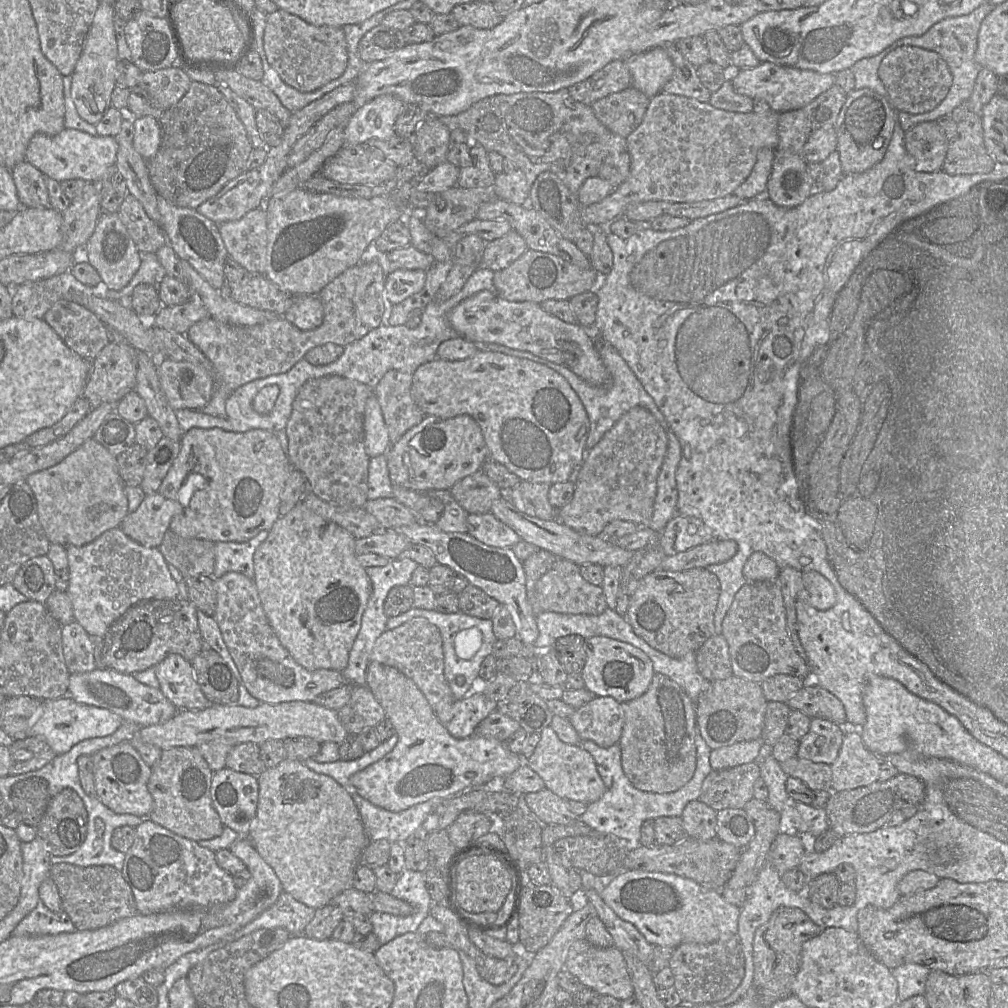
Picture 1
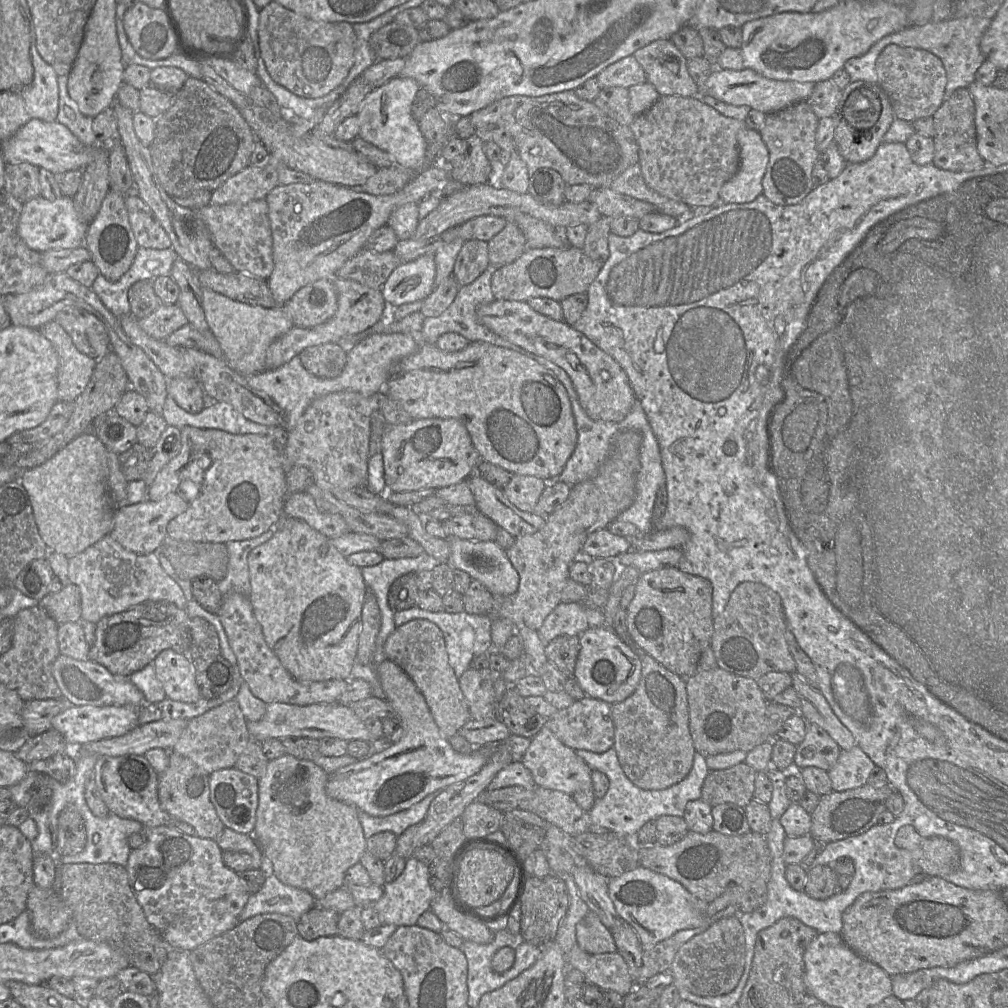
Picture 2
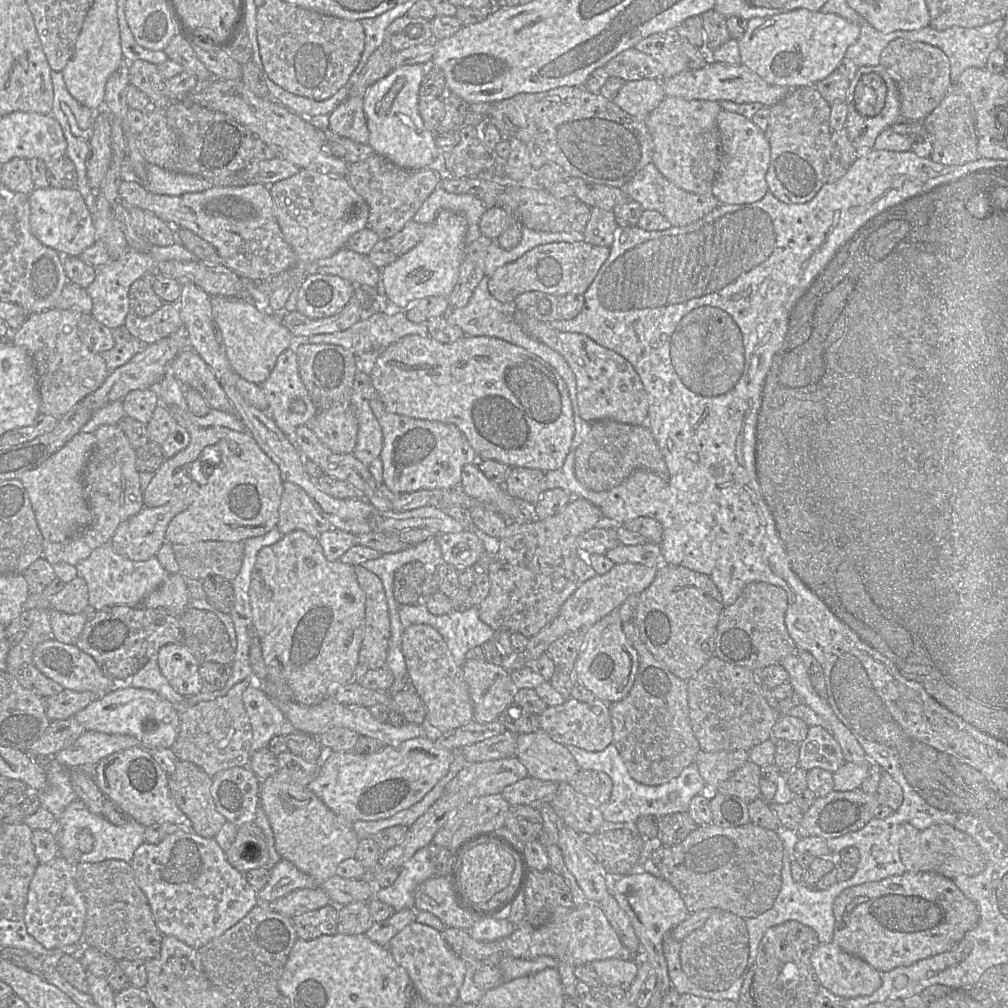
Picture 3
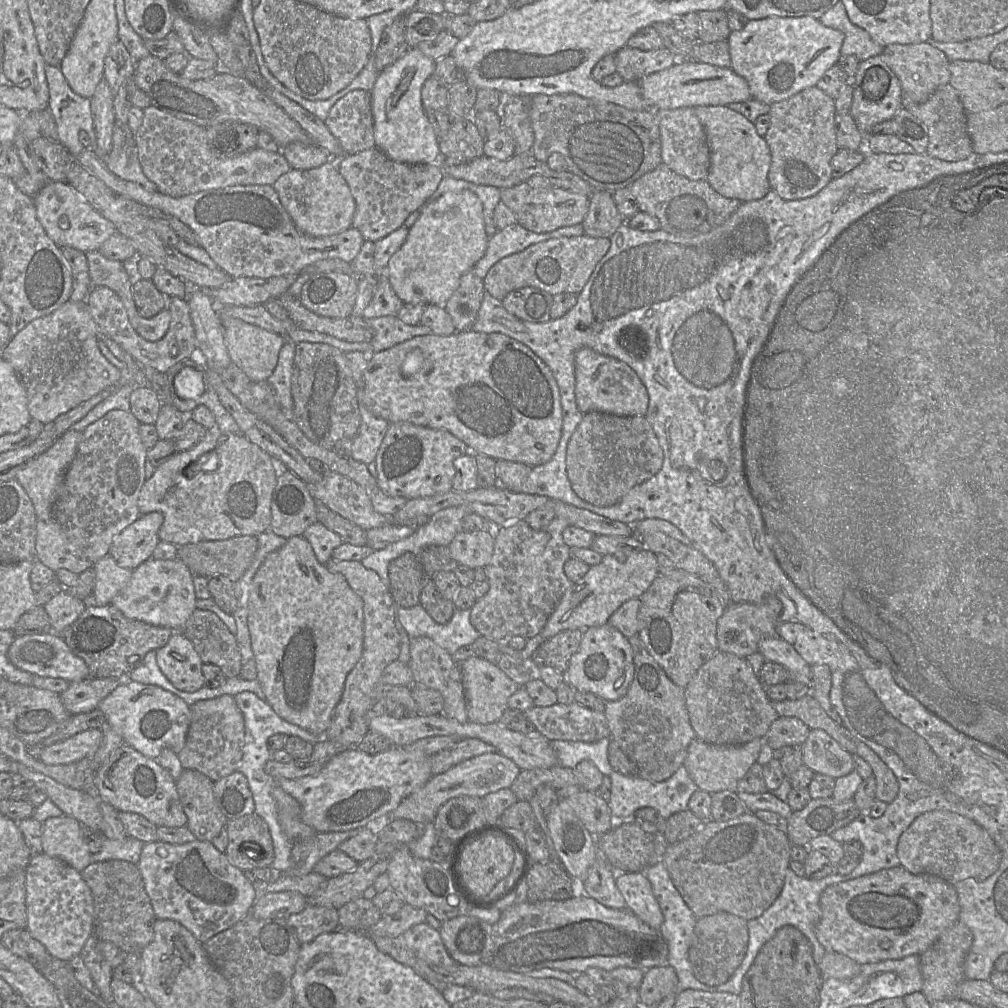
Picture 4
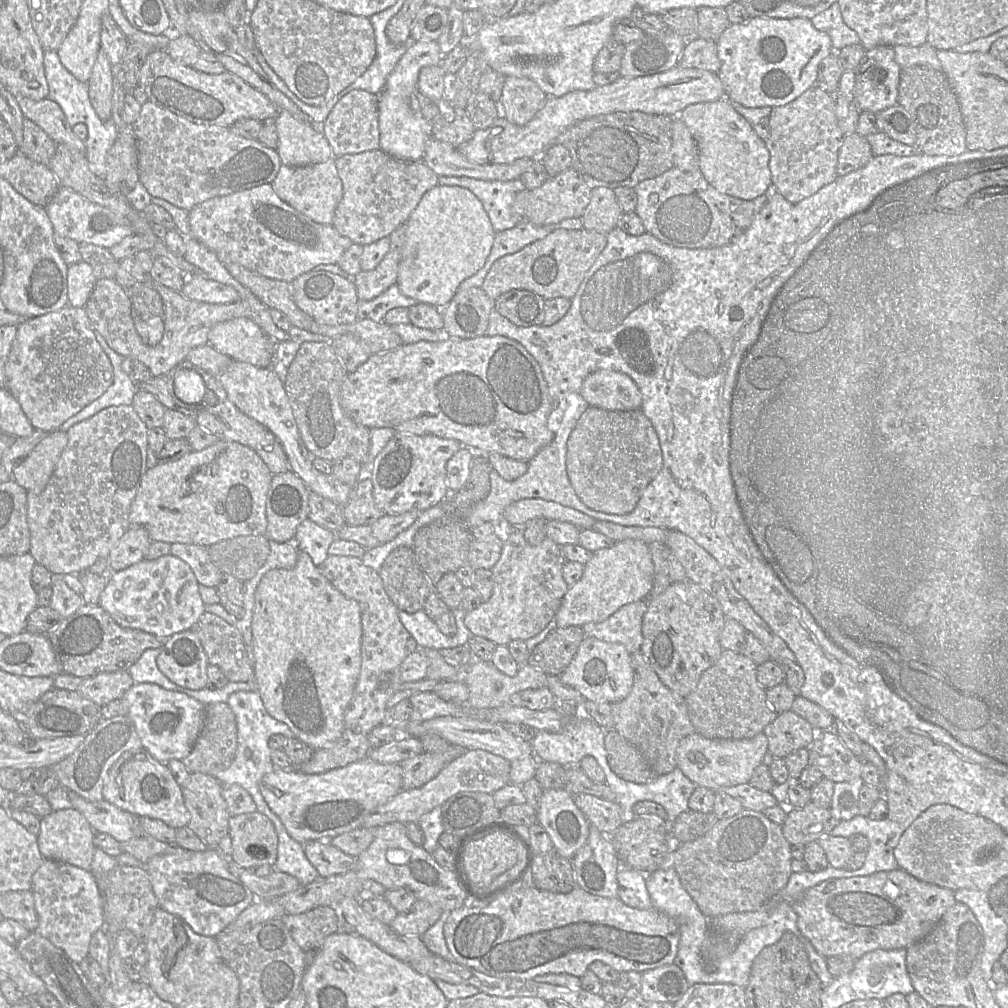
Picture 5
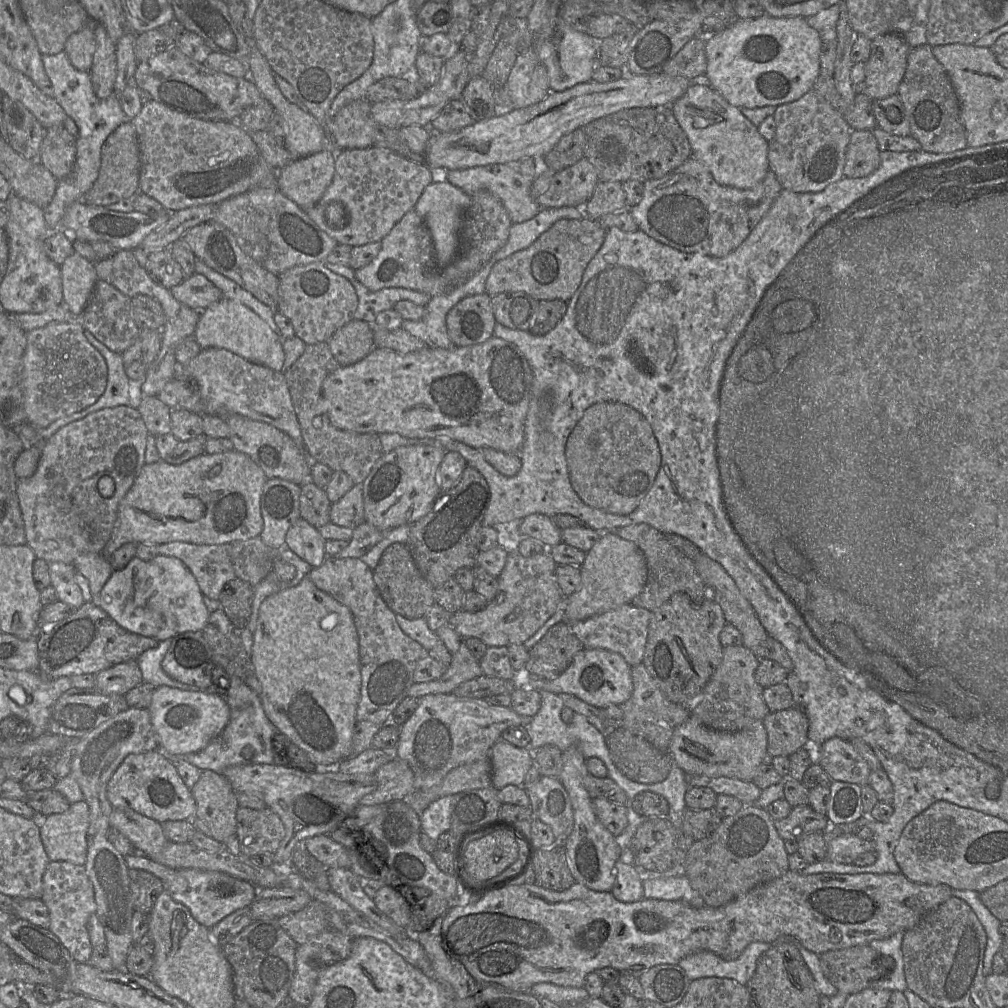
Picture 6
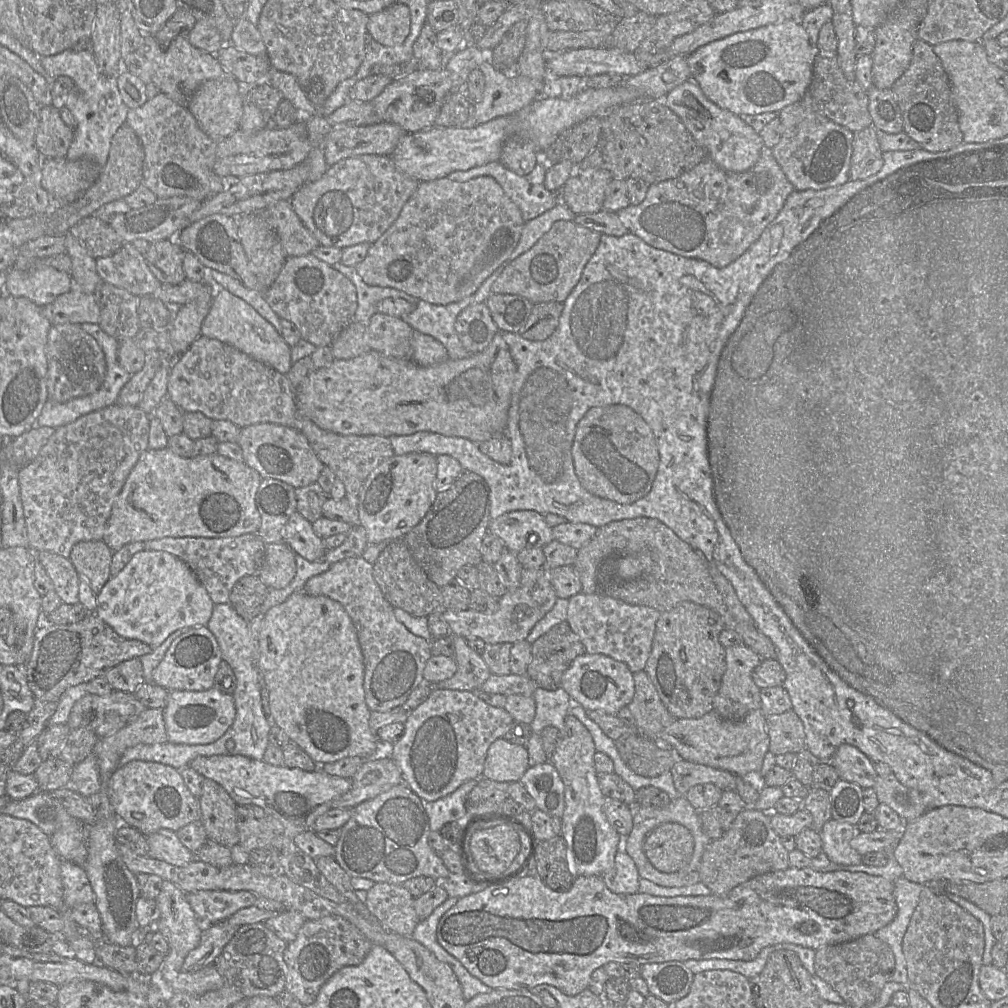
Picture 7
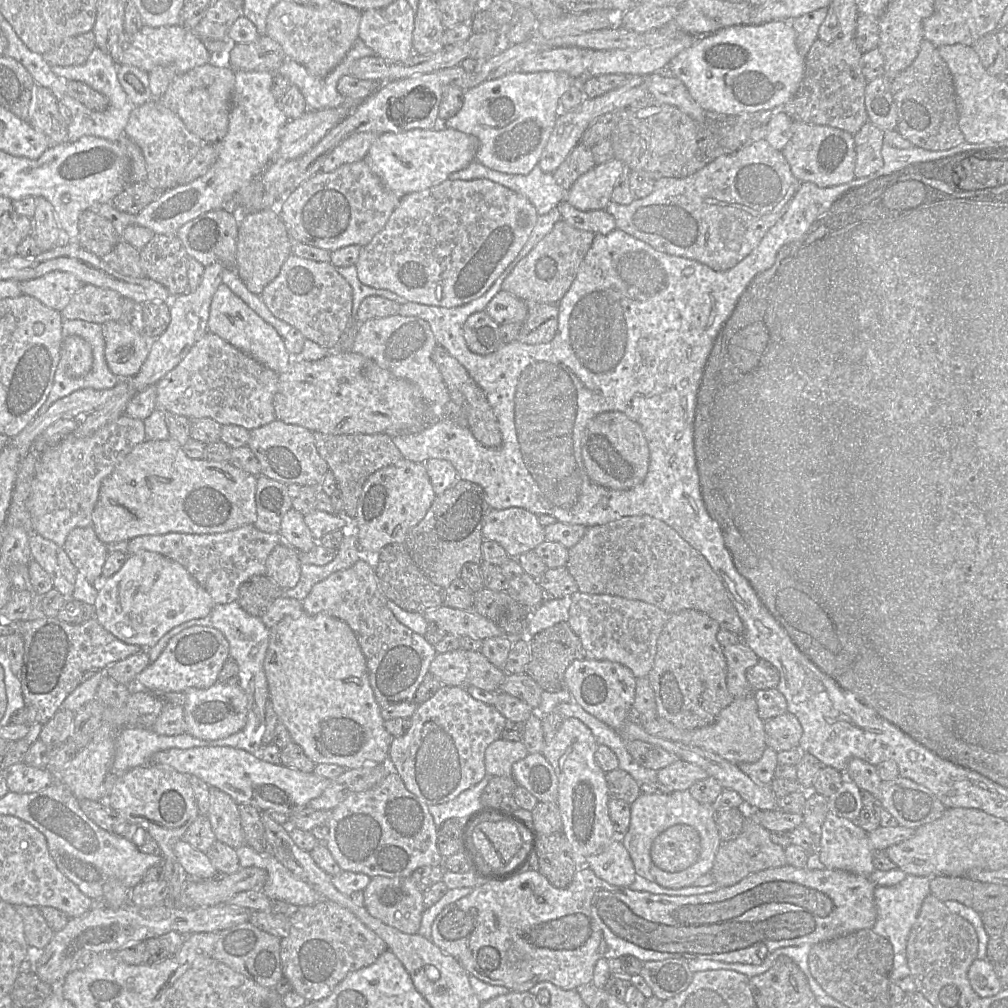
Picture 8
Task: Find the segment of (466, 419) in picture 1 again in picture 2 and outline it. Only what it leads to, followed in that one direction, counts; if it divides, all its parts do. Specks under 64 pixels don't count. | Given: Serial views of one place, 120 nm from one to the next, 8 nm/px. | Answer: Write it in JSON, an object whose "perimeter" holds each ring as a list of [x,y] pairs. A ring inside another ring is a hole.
{"perimeter":[[[422,418],[406,424],[386,425],[381,436],[384,479],[387,492],[408,492],[452,486],[476,473],[481,457],[465,425],[455,418]]]}

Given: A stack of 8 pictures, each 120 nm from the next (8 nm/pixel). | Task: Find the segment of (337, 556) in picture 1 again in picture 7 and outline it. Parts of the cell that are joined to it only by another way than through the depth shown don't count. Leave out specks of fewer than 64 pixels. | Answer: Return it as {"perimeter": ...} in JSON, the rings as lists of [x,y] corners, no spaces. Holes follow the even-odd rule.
{"perimeter":[[[305,591],[293,593],[286,601],[271,607],[264,615],[258,640],[258,669],[264,679],[269,696],[269,707],[272,723],[278,725],[289,736],[291,741],[303,749],[318,765],[333,763],[347,757],[371,759],[378,756],[382,749],[376,733],[369,726],[371,711],[365,702],[364,692],[364,657],[357,636],[356,628],[344,607],[326,596],[311,596]]]}

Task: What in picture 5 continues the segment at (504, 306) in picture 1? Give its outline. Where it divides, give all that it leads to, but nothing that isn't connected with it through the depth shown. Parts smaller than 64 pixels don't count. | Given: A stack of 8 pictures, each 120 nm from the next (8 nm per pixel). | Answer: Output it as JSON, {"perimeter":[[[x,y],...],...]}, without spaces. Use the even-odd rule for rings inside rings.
{"perimeter":[[[597,370],[583,381],[581,395],[593,407],[610,411],[640,409],[642,394],[636,383],[626,374],[609,370]]]}

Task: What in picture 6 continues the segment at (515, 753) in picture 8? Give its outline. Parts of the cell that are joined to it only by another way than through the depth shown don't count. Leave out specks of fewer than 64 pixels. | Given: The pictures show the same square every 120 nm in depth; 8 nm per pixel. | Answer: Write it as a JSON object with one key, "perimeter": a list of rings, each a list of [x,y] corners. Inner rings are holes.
{"perimeter":[[[504,739],[498,740],[490,751],[492,786],[502,789],[507,785],[524,787],[527,772],[534,761],[534,751],[517,747]]]}

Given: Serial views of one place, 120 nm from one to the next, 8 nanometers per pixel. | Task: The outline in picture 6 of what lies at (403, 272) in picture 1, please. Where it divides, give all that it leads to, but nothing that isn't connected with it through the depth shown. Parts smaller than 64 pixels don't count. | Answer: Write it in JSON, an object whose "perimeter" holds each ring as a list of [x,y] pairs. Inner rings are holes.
{"perimeter":[[[448,181],[433,182],[428,185],[418,199],[414,210],[428,227],[434,245],[435,264],[440,271],[446,270],[462,256],[461,229],[464,214],[472,198]]]}

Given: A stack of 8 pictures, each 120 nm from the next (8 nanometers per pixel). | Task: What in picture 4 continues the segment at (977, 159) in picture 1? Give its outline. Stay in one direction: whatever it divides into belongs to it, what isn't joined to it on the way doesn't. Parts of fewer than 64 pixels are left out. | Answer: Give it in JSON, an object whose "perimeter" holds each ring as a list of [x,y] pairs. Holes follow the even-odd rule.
{"perimeter":[[[950,83],[938,87],[923,103],[917,103],[903,93],[902,107],[926,126],[929,136],[926,153],[930,156],[945,161],[960,161],[973,153],[965,109],[958,92]]]}

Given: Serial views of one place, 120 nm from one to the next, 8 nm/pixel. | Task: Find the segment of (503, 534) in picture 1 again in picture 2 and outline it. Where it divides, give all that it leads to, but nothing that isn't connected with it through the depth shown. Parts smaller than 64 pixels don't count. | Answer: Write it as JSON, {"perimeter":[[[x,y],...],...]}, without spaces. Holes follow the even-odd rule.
{"perimeter":[[[480,511],[465,512],[442,521],[450,537],[473,541],[494,541],[498,526]]]}

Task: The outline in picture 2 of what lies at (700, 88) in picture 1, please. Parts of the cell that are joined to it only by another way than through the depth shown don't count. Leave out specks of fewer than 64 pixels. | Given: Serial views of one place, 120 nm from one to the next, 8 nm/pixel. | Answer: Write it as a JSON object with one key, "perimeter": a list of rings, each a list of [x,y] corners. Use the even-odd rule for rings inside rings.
{"perimeter":[[[671,39],[655,40],[634,52],[643,67],[647,81],[661,96],[698,97],[700,87],[690,76],[687,58]]]}

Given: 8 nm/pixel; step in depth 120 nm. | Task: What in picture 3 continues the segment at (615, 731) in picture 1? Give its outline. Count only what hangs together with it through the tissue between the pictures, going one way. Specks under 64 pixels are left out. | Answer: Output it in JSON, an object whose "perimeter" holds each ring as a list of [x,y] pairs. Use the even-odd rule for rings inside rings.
{"perimeter":[[[572,697],[557,706],[547,707],[540,715],[540,729],[554,741],[587,751],[602,751],[613,742],[613,725],[609,705],[599,699],[582,702]]]}

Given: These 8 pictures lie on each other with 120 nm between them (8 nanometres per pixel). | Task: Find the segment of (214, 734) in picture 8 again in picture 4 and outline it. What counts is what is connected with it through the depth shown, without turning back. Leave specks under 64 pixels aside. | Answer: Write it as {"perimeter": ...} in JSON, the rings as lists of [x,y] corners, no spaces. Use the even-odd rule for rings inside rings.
{"perimeter":[[[123,680],[98,705],[106,725],[115,730],[125,744],[148,758],[157,759],[164,749],[176,754],[183,748],[190,723],[190,706],[175,694],[156,685]]]}

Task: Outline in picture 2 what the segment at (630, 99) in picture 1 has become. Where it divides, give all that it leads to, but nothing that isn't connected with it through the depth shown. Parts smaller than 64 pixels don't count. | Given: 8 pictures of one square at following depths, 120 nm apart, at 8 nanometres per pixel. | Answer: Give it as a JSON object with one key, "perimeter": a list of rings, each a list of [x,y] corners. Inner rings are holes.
{"perimeter":[[[615,86],[601,89],[593,102],[601,111],[619,124],[630,126],[636,117],[629,110],[627,88]]]}

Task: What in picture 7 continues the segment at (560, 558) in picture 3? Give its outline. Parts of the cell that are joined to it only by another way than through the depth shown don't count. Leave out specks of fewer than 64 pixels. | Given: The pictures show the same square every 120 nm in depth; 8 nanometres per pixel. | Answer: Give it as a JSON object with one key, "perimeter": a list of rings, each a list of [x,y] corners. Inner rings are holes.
{"perimeter":[[[546,567],[522,569],[521,581],[514,590],[508,590],[498,599],[498,608],[491,613],[476,610],[441,609],[450,634],[465,639],[480,638],[486,644],[517,643],[525,640],[534,626],[554,607],[558,596],[551,584]]]}

